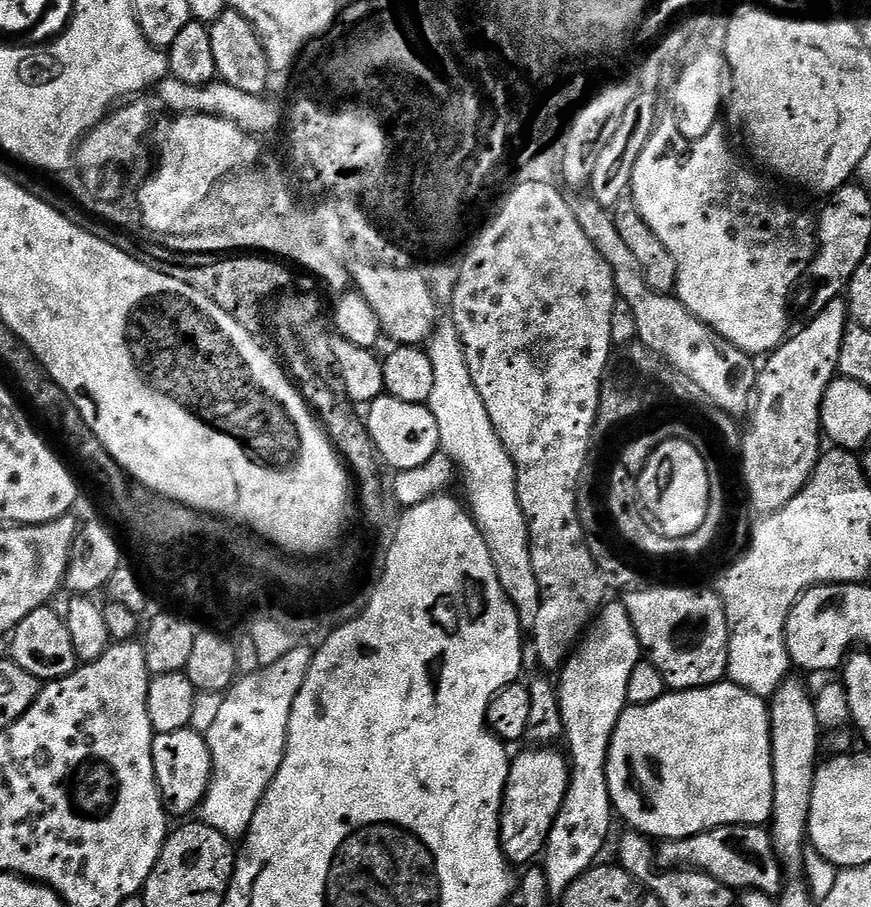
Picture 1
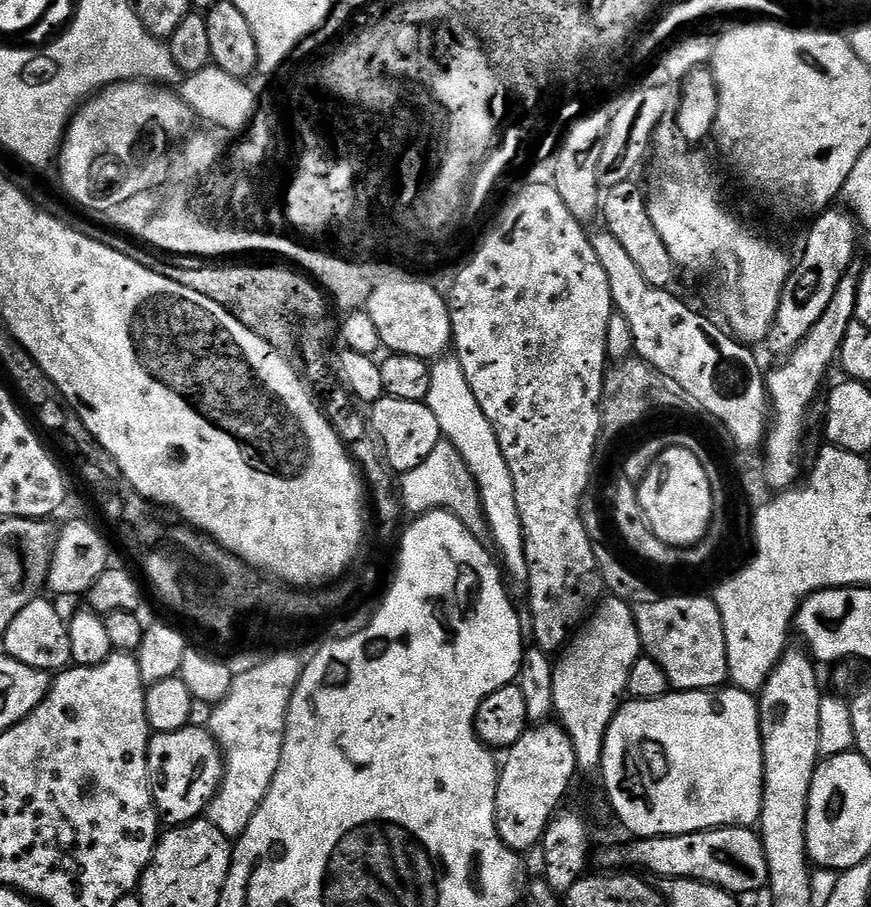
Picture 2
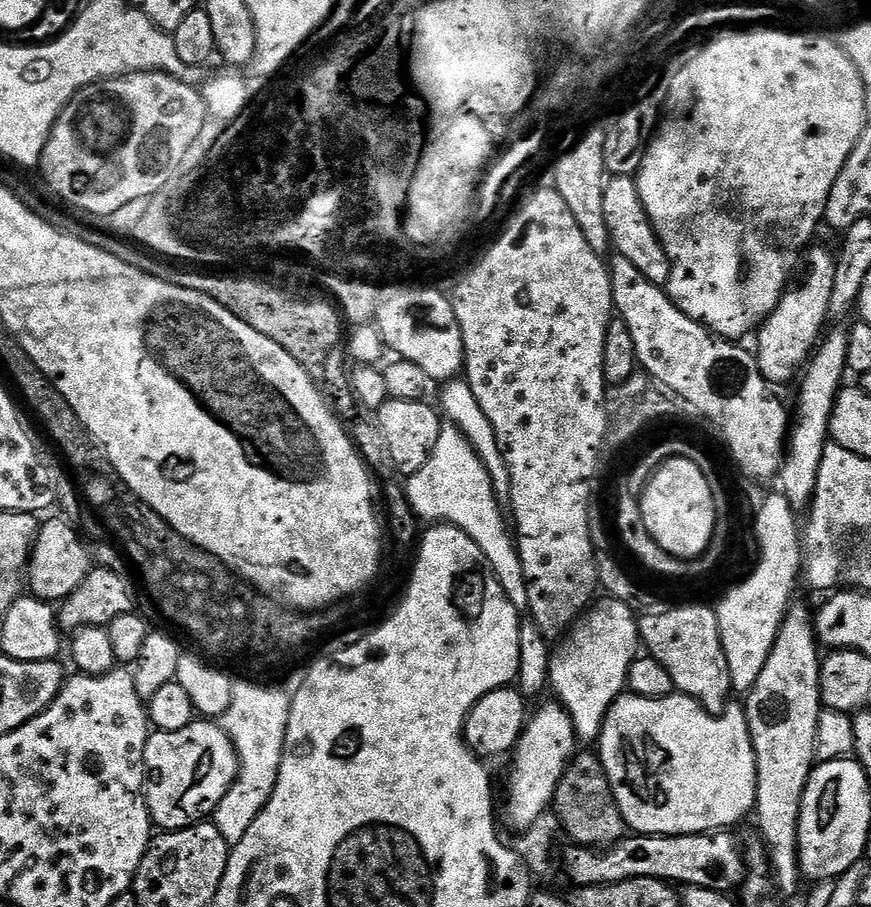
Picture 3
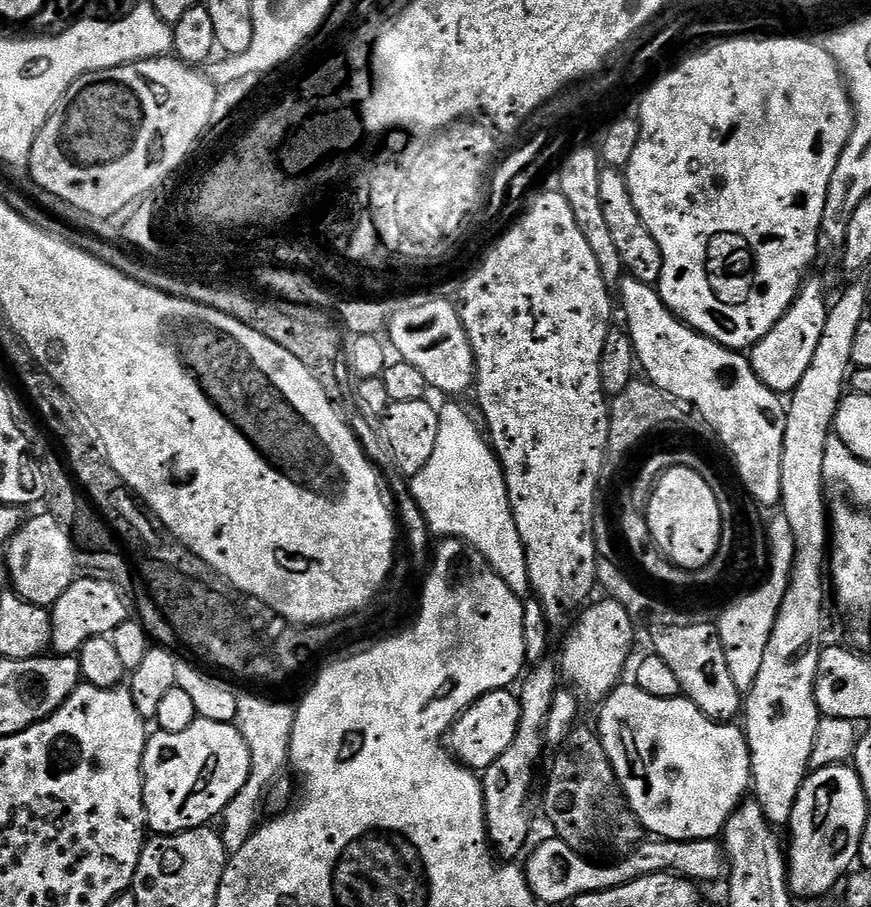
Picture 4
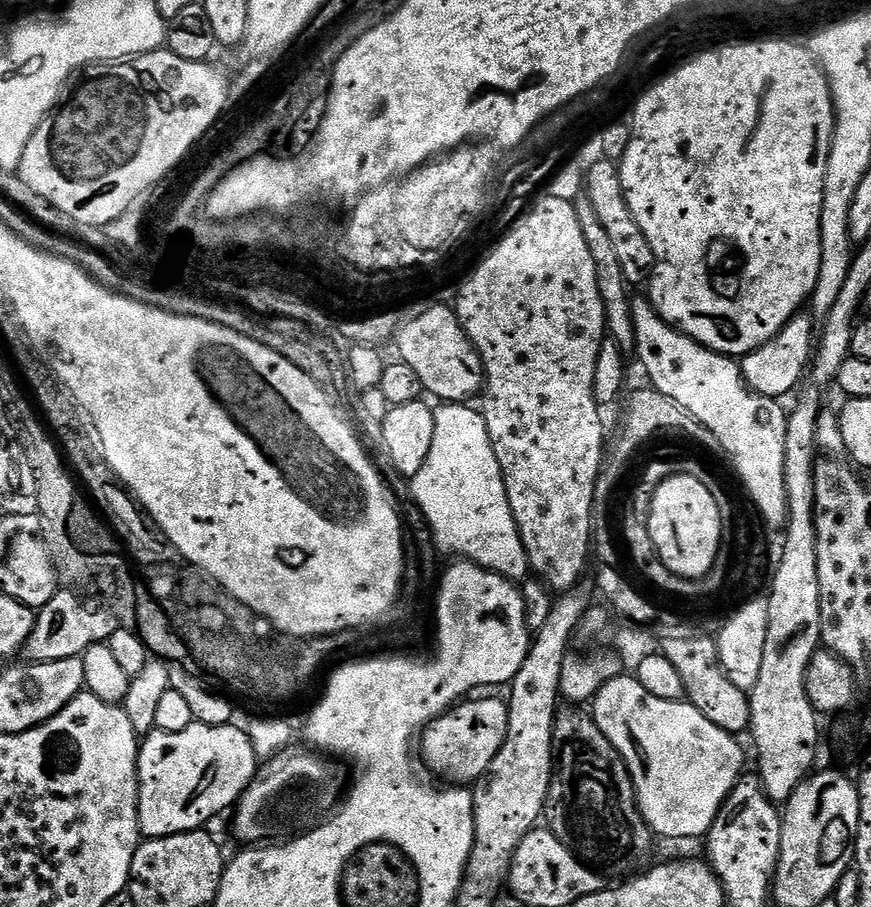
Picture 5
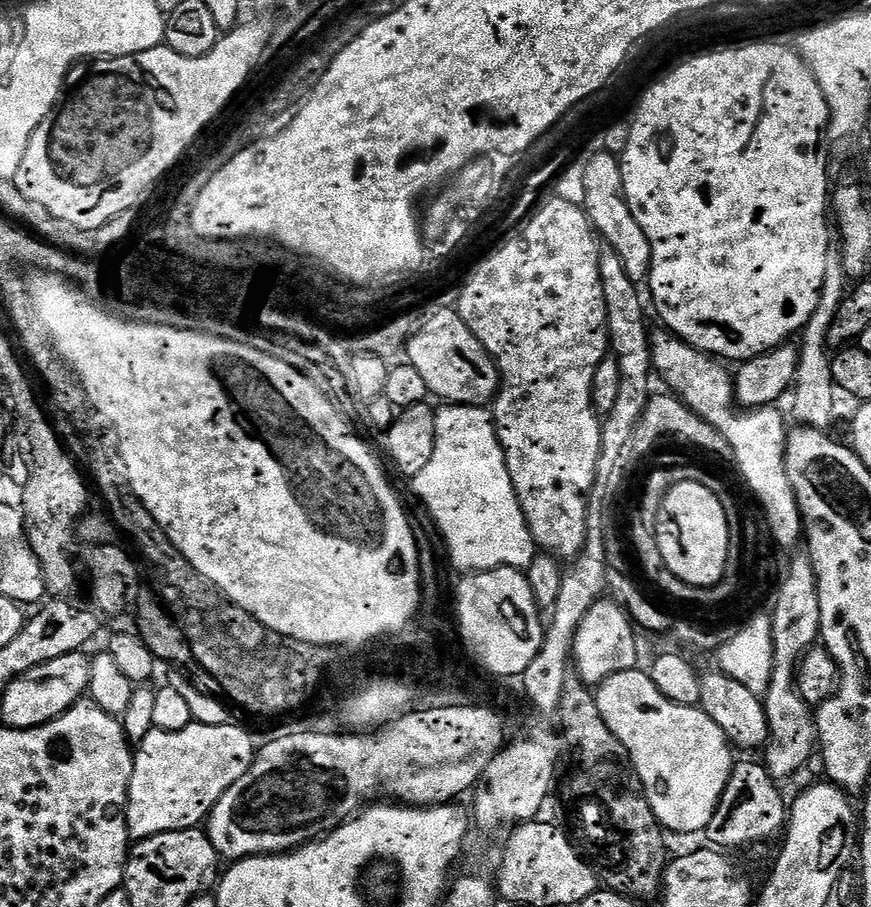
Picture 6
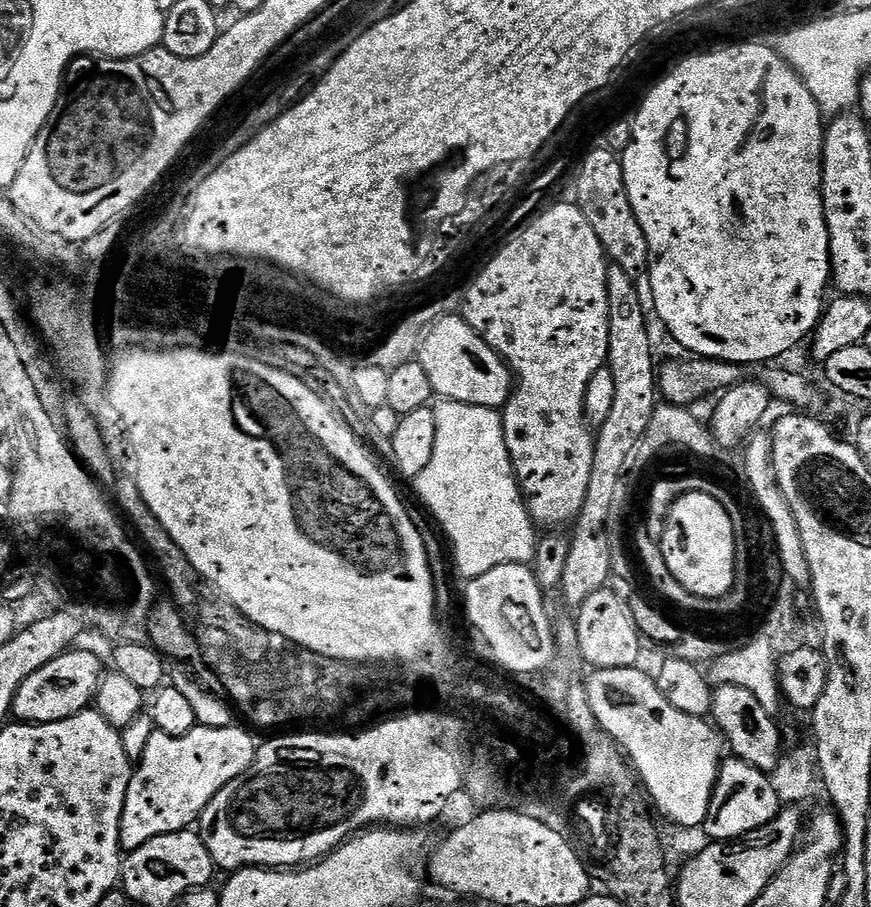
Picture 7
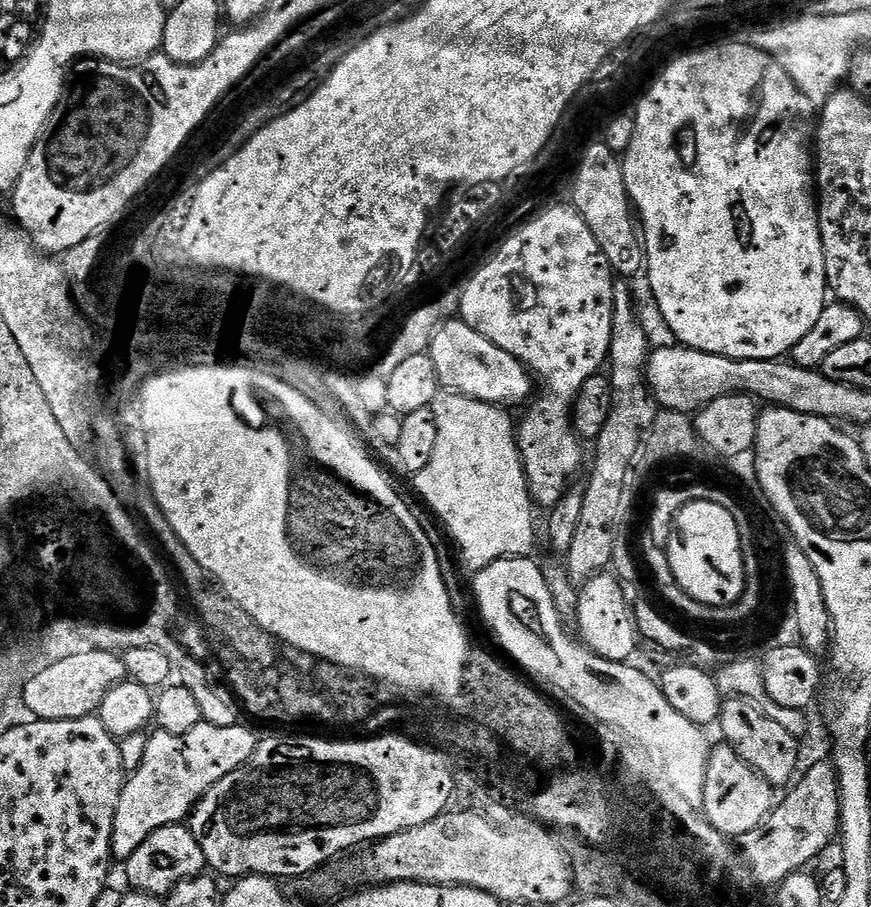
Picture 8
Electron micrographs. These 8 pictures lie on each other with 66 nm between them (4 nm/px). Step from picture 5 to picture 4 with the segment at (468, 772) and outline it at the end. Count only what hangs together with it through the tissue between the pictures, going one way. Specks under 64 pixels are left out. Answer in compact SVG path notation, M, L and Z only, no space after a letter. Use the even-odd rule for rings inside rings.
M499 688L497 692L487 692L478 698L459 716L446 737L446 747L466 768L483 770L489 768L506 750L518 734L520 721L520 698L515 691Z

